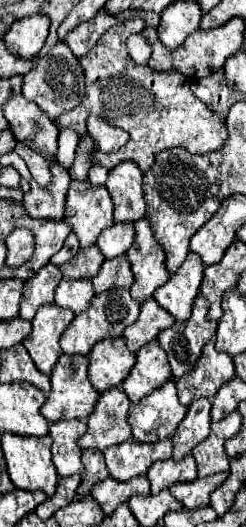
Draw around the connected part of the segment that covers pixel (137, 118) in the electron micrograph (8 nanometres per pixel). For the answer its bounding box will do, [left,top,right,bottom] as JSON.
[54,19,228,173]

